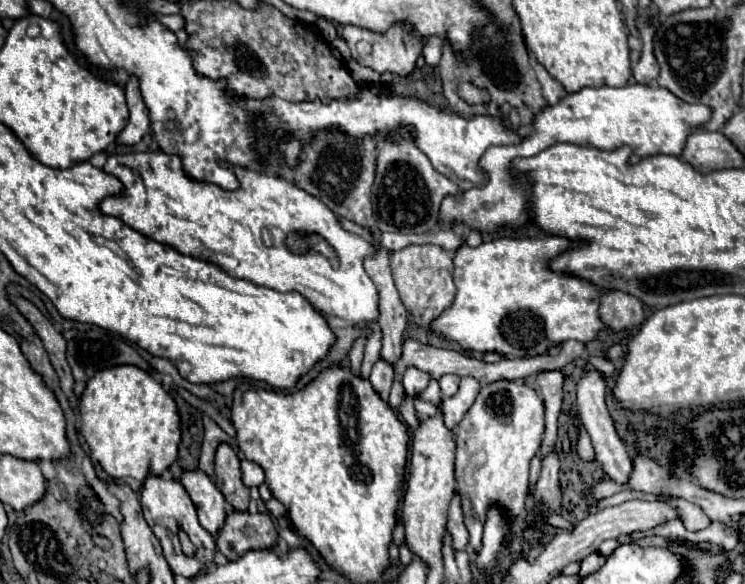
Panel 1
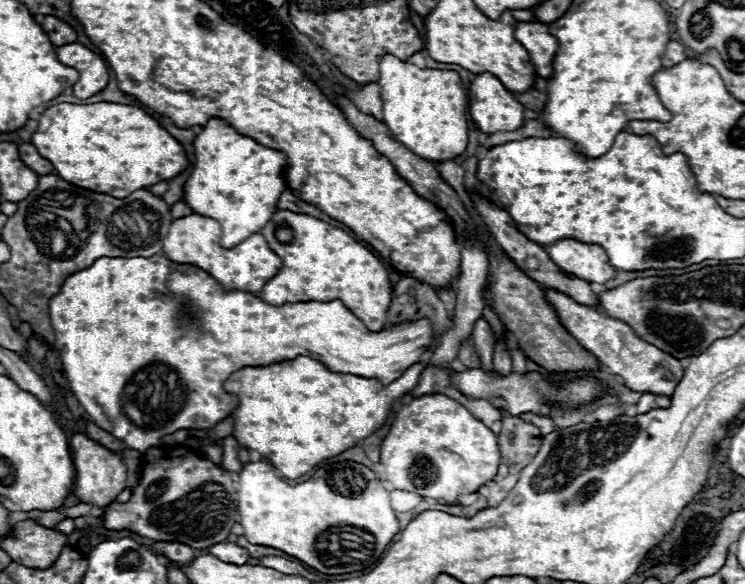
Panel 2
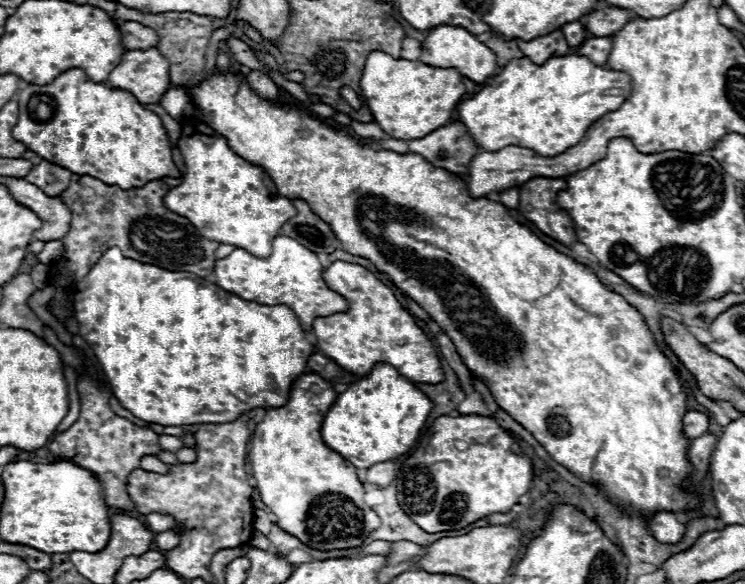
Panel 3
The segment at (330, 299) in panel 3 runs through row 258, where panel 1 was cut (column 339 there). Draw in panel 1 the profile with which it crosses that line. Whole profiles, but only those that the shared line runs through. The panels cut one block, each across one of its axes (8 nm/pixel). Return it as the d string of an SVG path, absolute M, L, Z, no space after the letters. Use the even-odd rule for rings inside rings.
M162 152L110 156L104 170L124 184L124 192L106 198L100 210L120 218L146 238L168 244L180 254L210 262L234 278L244 278L278 292L302 292L322 314L348 320L356 328L364 330L378 322L378 288L364 270L364 260L376 256L374 244L344 230L338 216L326 204L296 184L242 168L238 172L240 188L226 192L216 184L190 180L182 172L180 158ZM262 228L272 232L274 244L270 248L262 244ZM292 232L322 236L334 248L340 262L338 268L332 268L330 260L320 252L296 254L288 250L286 238Z

